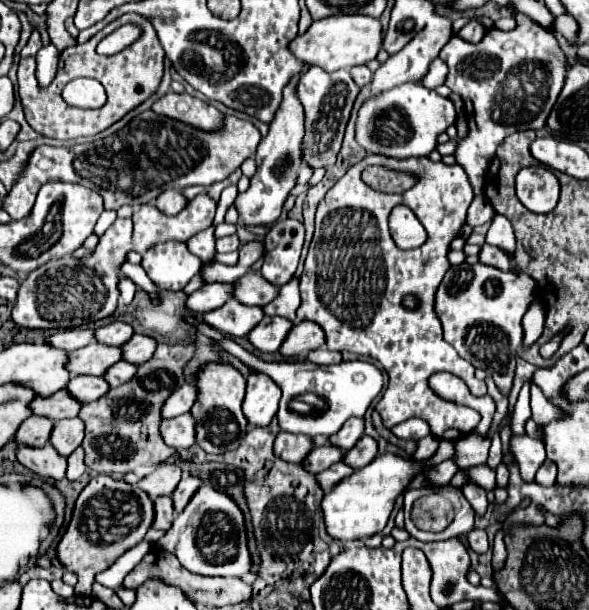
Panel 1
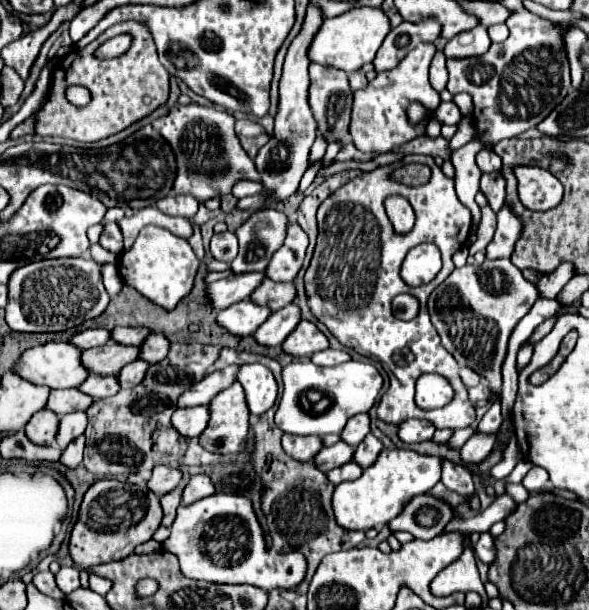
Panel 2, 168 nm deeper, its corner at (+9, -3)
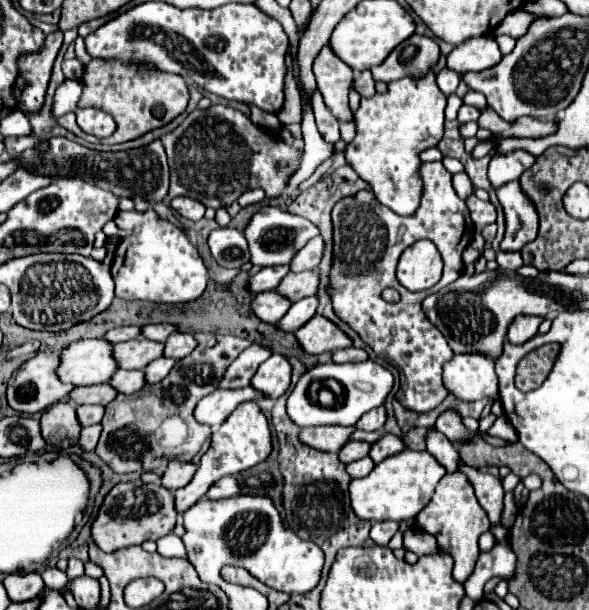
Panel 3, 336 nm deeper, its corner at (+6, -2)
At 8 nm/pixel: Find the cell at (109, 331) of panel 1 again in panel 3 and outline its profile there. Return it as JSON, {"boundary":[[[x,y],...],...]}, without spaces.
{"boundary":[[[162,323],[162,325],[146,325],[142,327],[142,335],[150,341],[158,341],[158,343],[164,343],[166,337],[176,331],[174,325],[168,325],[168,323]]]}

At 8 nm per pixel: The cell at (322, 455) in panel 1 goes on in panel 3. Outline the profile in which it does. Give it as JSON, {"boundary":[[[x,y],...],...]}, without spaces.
{"boundary":[[[350,441],[350,443],[346,443],[346,445],[338,451],[338,459],[340,459],[342,463],[358,461],[358,459],[362,459],[362,457],[368,455],[368,449],[370,449],[368,443],[362,443],[362,441]]]}

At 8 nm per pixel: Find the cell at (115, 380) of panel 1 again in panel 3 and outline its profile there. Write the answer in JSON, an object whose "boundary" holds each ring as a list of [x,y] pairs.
{"boundary":[[[158,357],[156,361],[150,361],[146,367],[144,367],[144,379],[146,379],[146,385],[154,385],[158,381],[162,381],[170,369],[174,367],[176,361],[172,359],[166,359],[166,357]]]}

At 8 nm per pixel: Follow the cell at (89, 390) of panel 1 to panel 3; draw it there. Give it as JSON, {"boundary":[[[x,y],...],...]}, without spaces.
{"boundary":[[[118,369],[112,379],[108,381],[110,387],[114,387],[118,393],[124,393],[124,395],[130,395],[134,391],[138,391],[140,387],[144,387],[144,375],[142,371],[122,371]]]}

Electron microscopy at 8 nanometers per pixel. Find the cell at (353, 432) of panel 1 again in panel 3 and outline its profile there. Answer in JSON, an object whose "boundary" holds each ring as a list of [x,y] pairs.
{"boundary":[[[376,407],[376,409],[364,413],[364,417],[360,417],[360,421],[354,427],[362,429],[362,431],[378,431],[378,429],[382,429],[384,421],[386,421],[384,407]]]}

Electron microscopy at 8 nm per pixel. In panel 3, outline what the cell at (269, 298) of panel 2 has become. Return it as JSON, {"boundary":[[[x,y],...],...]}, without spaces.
{"boundary":[[[308,271],[308,273],[288,273],[280,285],[276,287],[276,293],[286,297],[290,303],[316,295],[318,287],[318,271]]]}

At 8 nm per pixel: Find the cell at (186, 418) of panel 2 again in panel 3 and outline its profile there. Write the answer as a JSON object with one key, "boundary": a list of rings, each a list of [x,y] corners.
{"boundary":[[[250,385],[244,389],[234,389],[234,391],[224,391],[224,389],[216,389],[214,393],[206,395],[204,399],[198,401],[196,409],[194,409],[194,419],[202,425],[210,425],[210,427],[218,427],[220,423],[226,421],[226,417],[244,401],[258,401],[264,399],[256,389],[252,389]]]}

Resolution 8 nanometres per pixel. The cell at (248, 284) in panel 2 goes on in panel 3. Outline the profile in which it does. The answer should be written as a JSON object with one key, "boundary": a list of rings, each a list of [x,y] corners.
{"boundary":[[[278,265],[278,267],[264,267],[256,275],[248,279],[248,291],[252,295],[262,293],[262,291],[272,291],[280,283],[280,279],[288,273],[288,265]]]}

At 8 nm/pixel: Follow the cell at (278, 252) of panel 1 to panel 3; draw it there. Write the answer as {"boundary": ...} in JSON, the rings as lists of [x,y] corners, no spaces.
{"boundary":[[[320,235],[312,237],[290,261],[290,271],[292,273],[302,273],[302,271],[310,271],[316,269],[320,259],[322,259],[322,249],[324,249],[324,241]]]}

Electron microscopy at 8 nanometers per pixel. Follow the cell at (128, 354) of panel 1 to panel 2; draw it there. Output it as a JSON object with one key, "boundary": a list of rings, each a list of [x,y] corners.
{"boundary":[[[151,334],[145,340],[145,344],[141,346],[141,356],[139,358],[147,360],[149,364],[157,364],[157,362],[161,362],[161,358],[167,356],[169,346],[171,346],[171,342],[163,334]]]}

